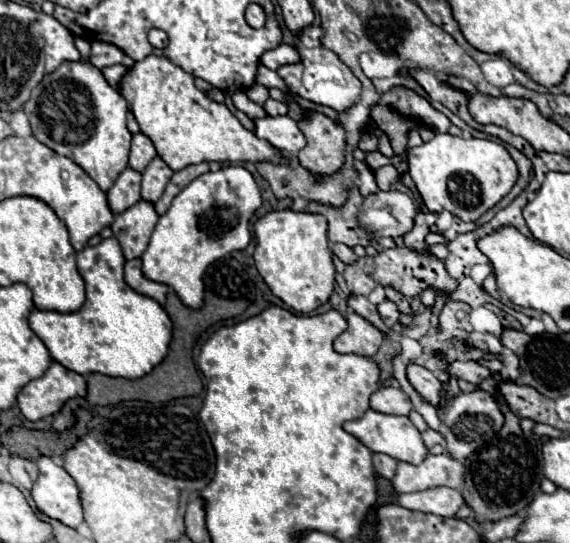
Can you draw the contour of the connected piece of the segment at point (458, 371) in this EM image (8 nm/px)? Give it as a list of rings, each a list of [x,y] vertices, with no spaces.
[[[469,360],[469,362],[453,362],[453,368],[449,368],[449,374],[453,374],[455,378],[465,380],[469,384],[475,384],[475,386],[479,386],[485,378],[491,376],[491,372],[485,366],[473,362],[473,360]]]

